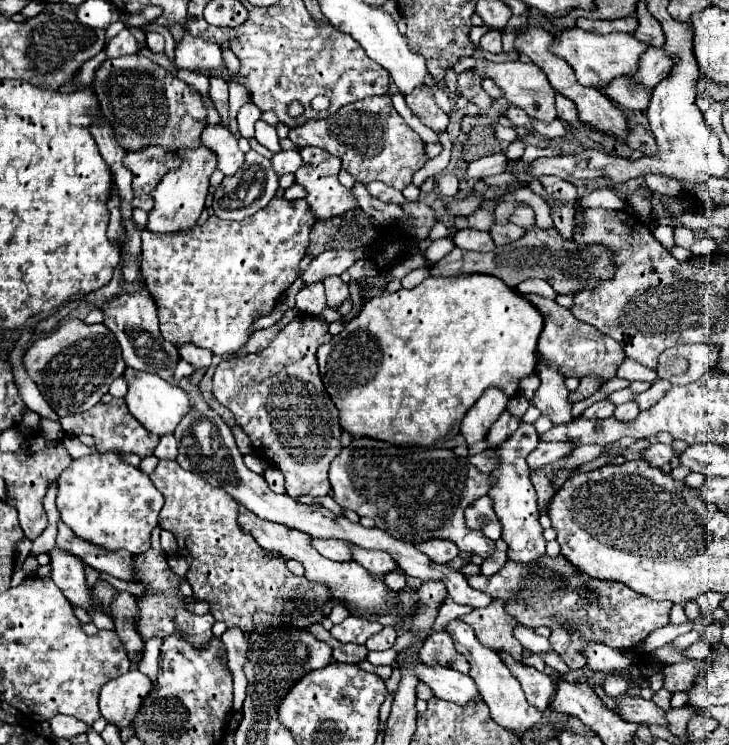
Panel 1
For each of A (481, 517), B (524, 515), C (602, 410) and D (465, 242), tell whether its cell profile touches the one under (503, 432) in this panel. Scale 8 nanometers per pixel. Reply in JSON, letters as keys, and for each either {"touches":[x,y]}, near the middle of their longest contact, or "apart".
{"A":"apart","B":{"touches":[509,435]},"C":"apart","D":"apart"}

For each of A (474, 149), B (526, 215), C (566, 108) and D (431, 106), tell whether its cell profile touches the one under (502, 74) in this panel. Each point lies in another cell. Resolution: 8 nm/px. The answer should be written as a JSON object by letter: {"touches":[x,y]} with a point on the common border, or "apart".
{"A":"apart","B":"apart","C":{"touches":[555,104]},"D":"apart"}

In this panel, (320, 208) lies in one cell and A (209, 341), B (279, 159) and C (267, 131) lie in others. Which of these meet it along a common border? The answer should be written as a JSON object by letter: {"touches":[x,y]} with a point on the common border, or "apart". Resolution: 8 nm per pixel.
{"A":{"touches":[310,209]},"B":{"touches":[301,160]},"C":"apart"}

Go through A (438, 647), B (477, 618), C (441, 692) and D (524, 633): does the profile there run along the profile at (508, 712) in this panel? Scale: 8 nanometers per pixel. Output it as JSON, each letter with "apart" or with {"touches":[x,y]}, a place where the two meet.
{"A":{"touches":[456,649]},"B":{"touches":[476,635]},"C":{"touches":[476,685]},"D":"apart"}

